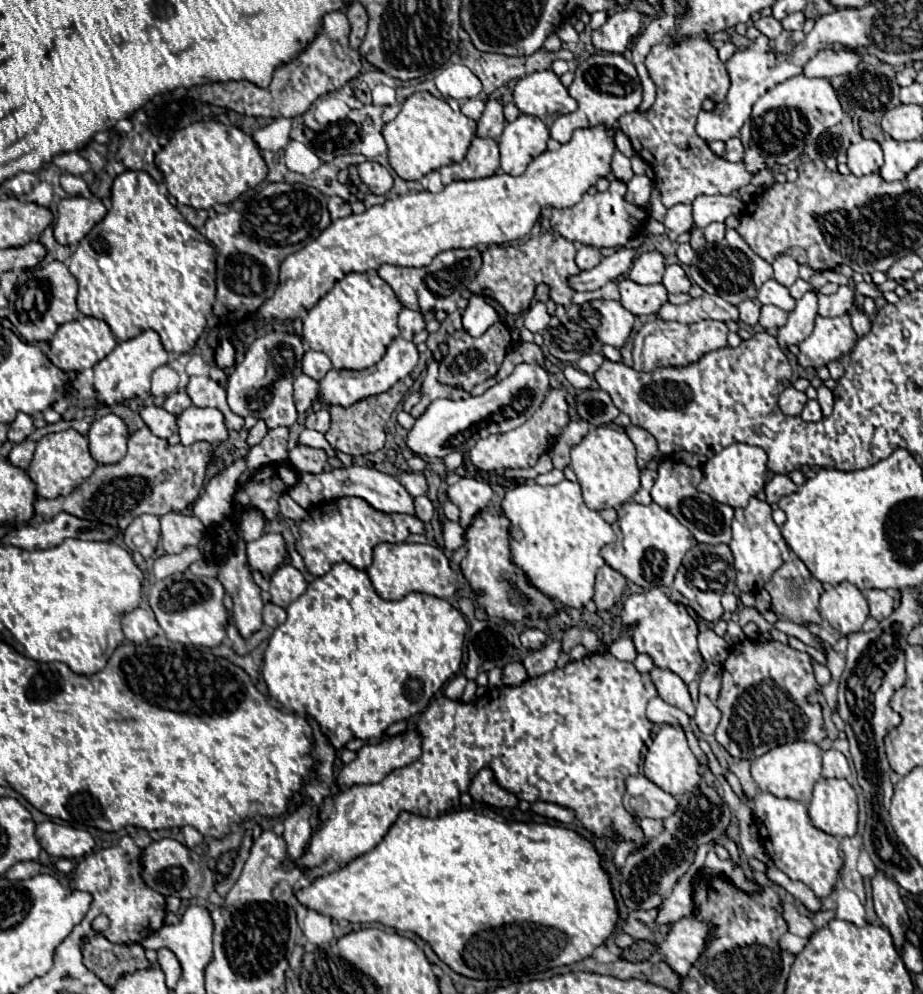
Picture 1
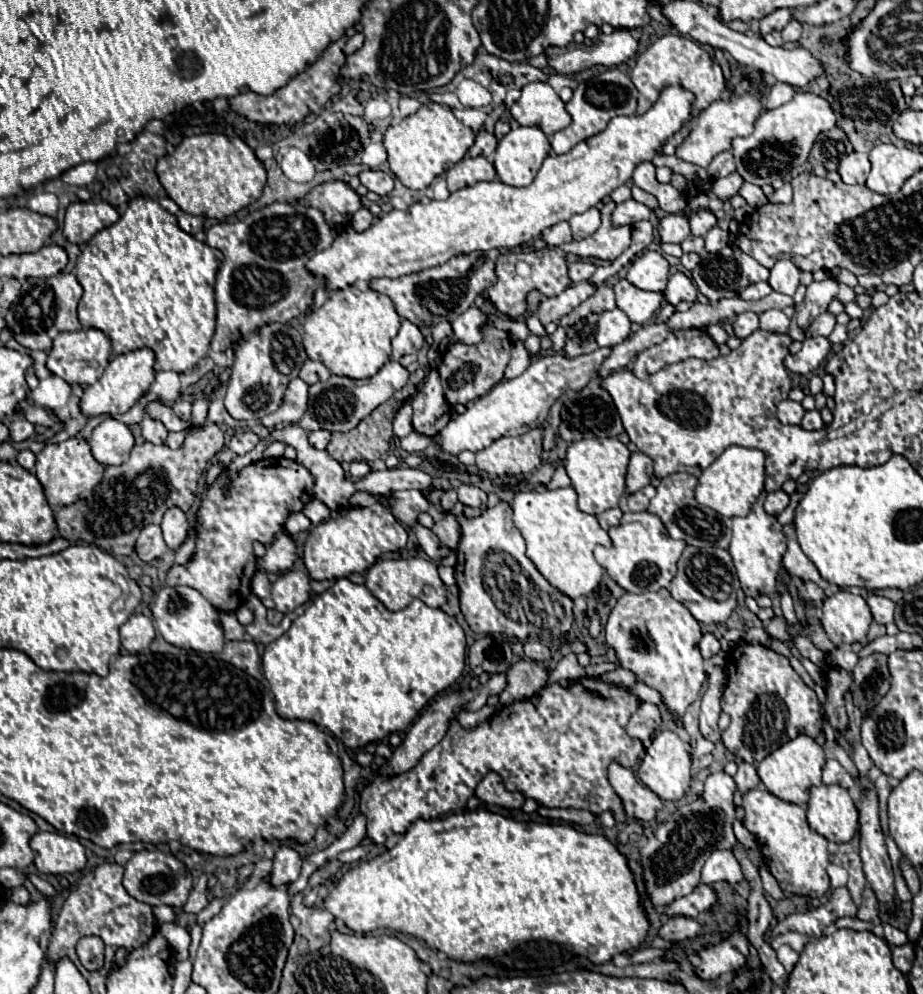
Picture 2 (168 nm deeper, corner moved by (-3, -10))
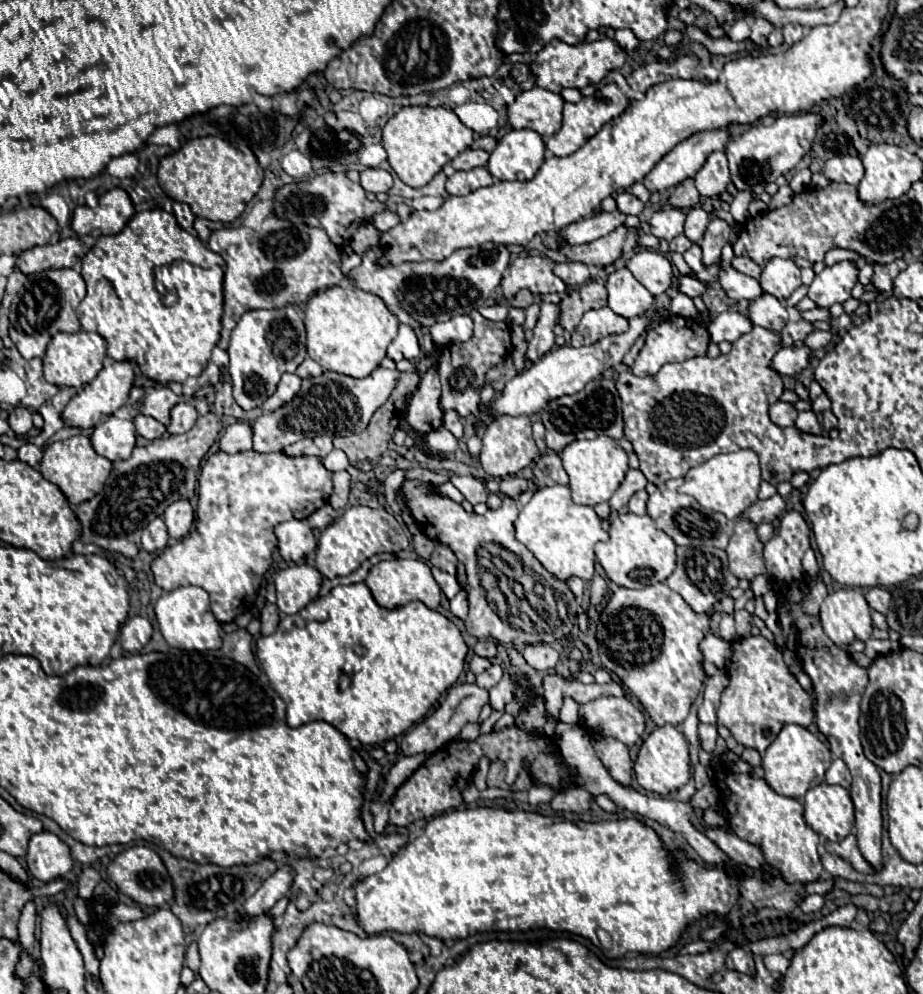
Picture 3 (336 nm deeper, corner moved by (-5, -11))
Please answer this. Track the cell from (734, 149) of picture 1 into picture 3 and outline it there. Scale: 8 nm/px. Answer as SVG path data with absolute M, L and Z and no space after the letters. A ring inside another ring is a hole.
M714 151L708 155L702 169L694 175L694 185L700 197L714 197L724 193L726 185L730 183L730 171L724 151Z

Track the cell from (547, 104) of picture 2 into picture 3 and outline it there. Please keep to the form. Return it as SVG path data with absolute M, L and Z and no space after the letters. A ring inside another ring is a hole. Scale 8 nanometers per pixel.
M532 87L522 91L508 107L508 119L514 129L532 129L542 137L554 135L562 123L564 99L560 93Z

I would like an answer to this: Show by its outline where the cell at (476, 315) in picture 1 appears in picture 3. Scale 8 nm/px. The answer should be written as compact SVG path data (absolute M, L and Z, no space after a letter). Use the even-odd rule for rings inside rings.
M456 315L444 323L434 323L430 327L430 337L436 345L468 341L472 337L472 319L468 315Z

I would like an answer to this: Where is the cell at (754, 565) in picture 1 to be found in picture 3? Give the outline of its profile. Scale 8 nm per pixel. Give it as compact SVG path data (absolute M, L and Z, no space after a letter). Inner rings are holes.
M736 519L734 535L726 547L728 553L728 567L734 577L752 581L756 575L764 575L764 557L762 557L762 543L756 537L756 525Z

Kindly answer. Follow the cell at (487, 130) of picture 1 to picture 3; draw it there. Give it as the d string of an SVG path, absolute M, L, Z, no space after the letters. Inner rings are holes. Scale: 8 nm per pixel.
M466 149L454 159L454 169L470 171L474 167L484 167L488 163L488 153L482 149Z

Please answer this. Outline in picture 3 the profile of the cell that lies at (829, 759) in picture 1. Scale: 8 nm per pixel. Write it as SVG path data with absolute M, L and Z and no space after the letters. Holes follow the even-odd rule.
M834 759L826 771L826 781L830 785L842 785L844 789L850 789L852 785L852 775L842 759Z

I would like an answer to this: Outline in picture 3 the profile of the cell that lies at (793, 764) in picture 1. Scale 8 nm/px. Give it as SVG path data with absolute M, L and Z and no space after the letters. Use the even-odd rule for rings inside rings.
M784 725L778 737L762 755L764 779L778 795L802 799L810 787L816 787L824 781L824 773L830 767L830 761L832 761L830 749L816 735L812 735L806 727Z

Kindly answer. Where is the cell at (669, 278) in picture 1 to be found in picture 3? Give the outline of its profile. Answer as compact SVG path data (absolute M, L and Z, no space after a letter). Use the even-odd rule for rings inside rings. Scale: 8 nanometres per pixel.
M682 275L682 277L680 277L680 291L686 293L688 297L692 297L692 299L698 297L698 295L702 295L706 289L708 289L706 283L702 283L702 281L696 279L696 277L688 277L688 275Z

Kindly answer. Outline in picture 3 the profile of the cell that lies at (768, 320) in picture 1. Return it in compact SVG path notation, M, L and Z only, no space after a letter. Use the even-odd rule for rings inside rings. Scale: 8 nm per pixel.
M762 293L748 305L748 319L752 325L764 327L768 331L780 331L788 321L786 307L770 293Z

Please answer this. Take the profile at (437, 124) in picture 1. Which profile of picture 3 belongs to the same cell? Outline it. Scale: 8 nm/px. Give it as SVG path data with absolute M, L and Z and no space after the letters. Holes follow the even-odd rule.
M402 107L382 129L382 145L396 175L410 187L424 187L446 161L472 145L474 131L468 129L452 109L446 107Z

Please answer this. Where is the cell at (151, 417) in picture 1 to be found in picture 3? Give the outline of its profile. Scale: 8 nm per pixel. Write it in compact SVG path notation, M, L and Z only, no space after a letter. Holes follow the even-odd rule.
M136 415L134 425L136 425L136 431L144 439L158 439L166 431L166 427L160 421L156 421L154 417L146 417L146 415Z

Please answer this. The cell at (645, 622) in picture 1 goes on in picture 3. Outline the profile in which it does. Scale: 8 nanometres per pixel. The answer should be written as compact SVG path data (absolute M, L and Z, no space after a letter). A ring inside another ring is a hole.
M654 583L642 589L618 587L604 605L596 627L600 661L640 701L644 713L656 725L670 723L680 727L706 677L702 665L704 657L698 643L710 631L710 619L714 613L732 611L734 599L730 595L716 601L712 611L696 613L664 583Z

